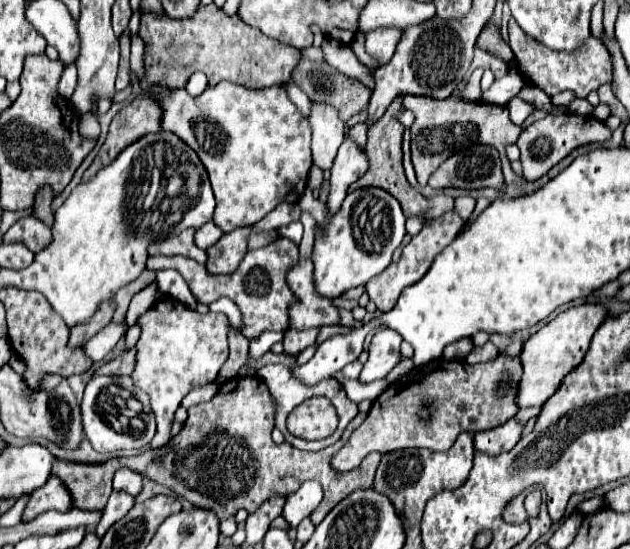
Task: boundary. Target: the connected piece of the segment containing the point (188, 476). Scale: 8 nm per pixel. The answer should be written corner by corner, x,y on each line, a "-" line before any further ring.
236,377
234,387
232,387
232,379
228,379
216,393
216,399
198,403
196,407
190,409
190,415
182,431
174,435
166,447
148,449
146,453
136,457
122,457
122,459
114,457
104,463
76,463
76,461
58,459
52,467
52,473
64,479
64,485
68,485
68,489
72,491
72,499
76,499
76,507
104,509
108,495
112,491
112,475
116,467
132,467
134,471
148,475
156,483
162,483
170,487
176,495
184,497
182,507
186,511
196,505
200,509
214,511
220,521
234,517
238,509
246,509
248,513
254,513
272,495
288,497
300,487
302,481
316,479
324,489
324,499
310,515
314,526
318,525
324,519
324,515
328,515
328,511
334,505
338,505
344,497
348,497
352,491
372,487
374,471
382,457
380,453
366,455
360,467
352,471
336,473
332,469
332,457
348,441
352,431
366,419
366,413
359,412
352,419
352,423
346,427
344,435
336,445
320,449
318,453
300,451
290,443
276,445
272,441
274,417
276,417
276,401
262,379

